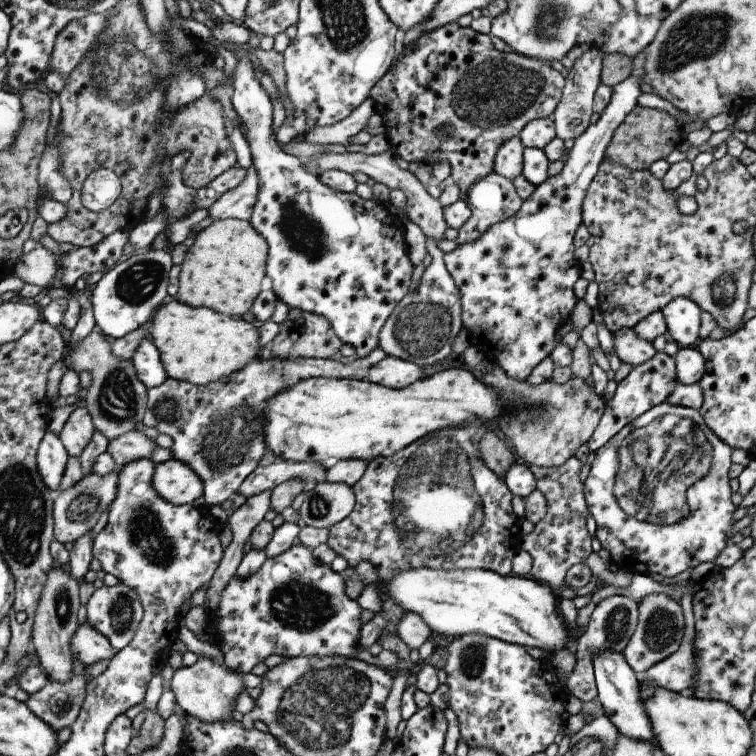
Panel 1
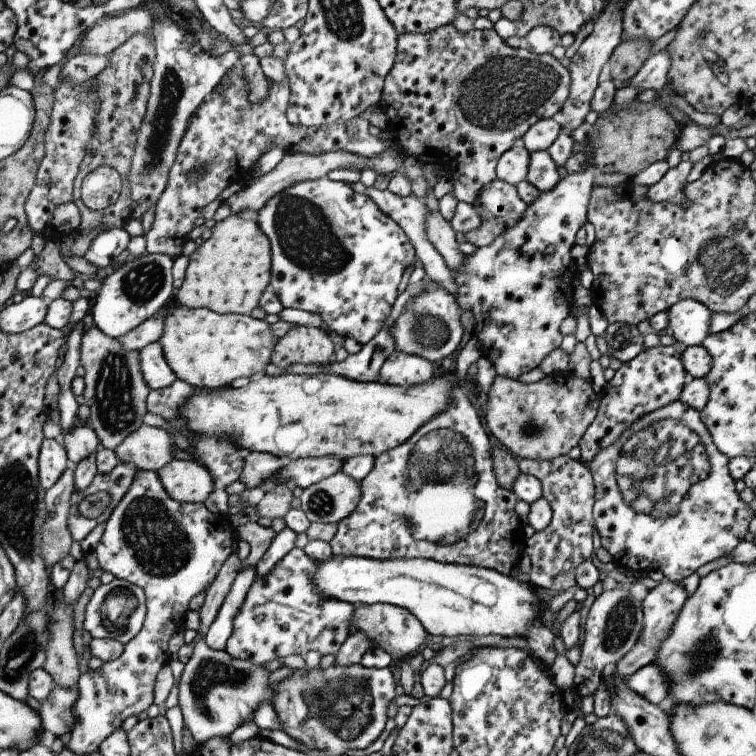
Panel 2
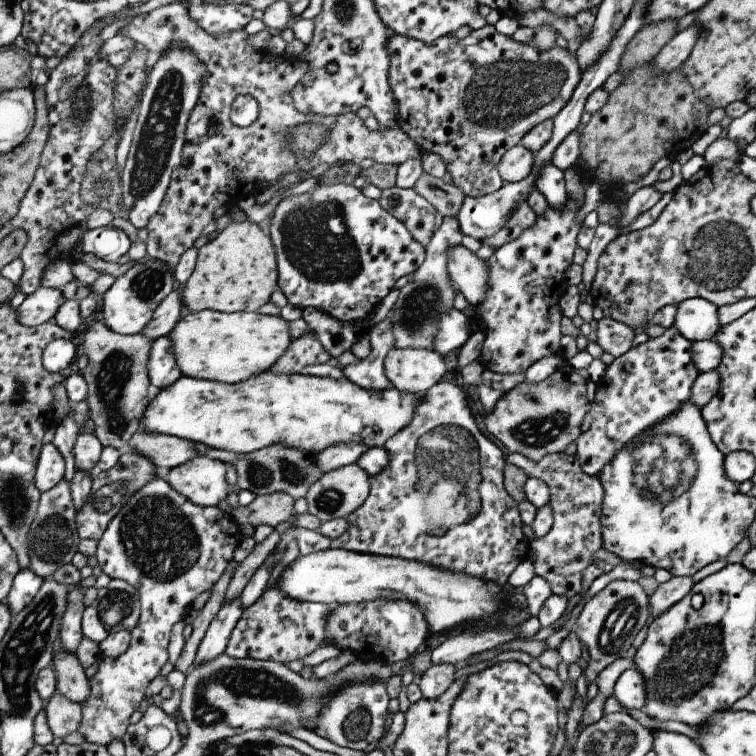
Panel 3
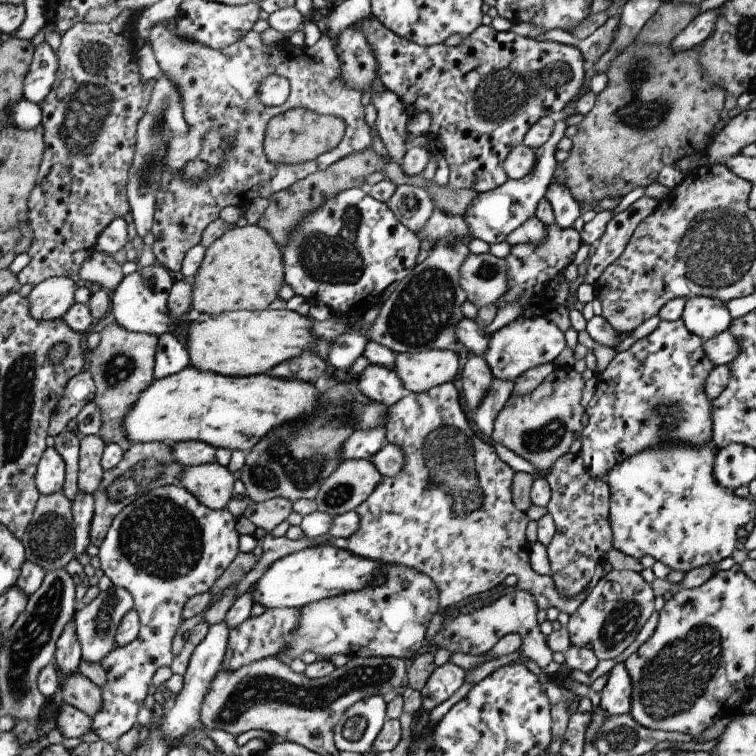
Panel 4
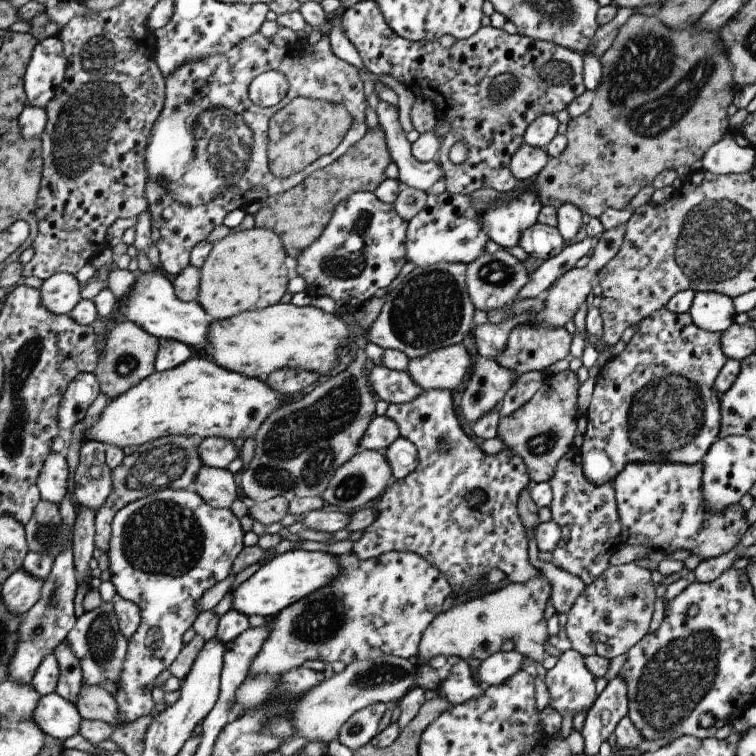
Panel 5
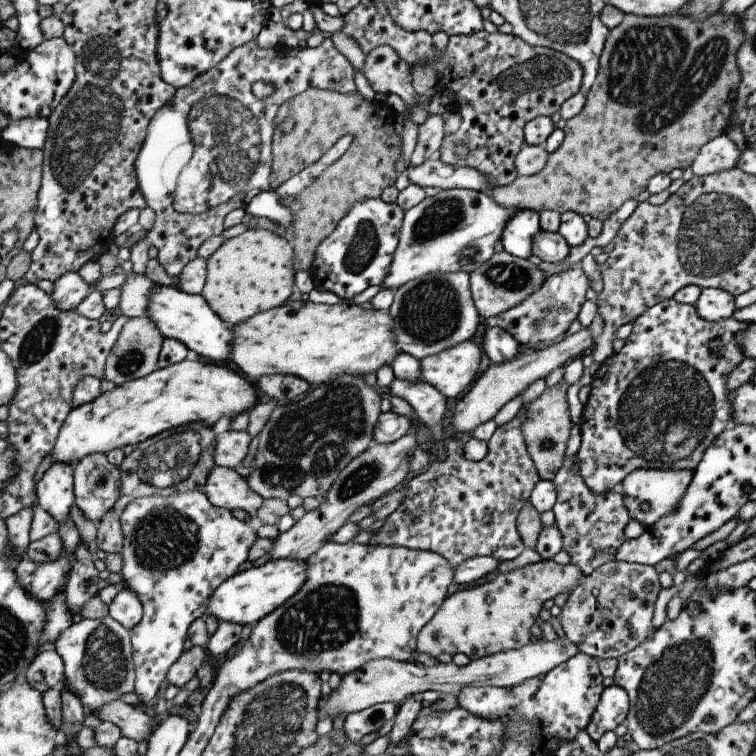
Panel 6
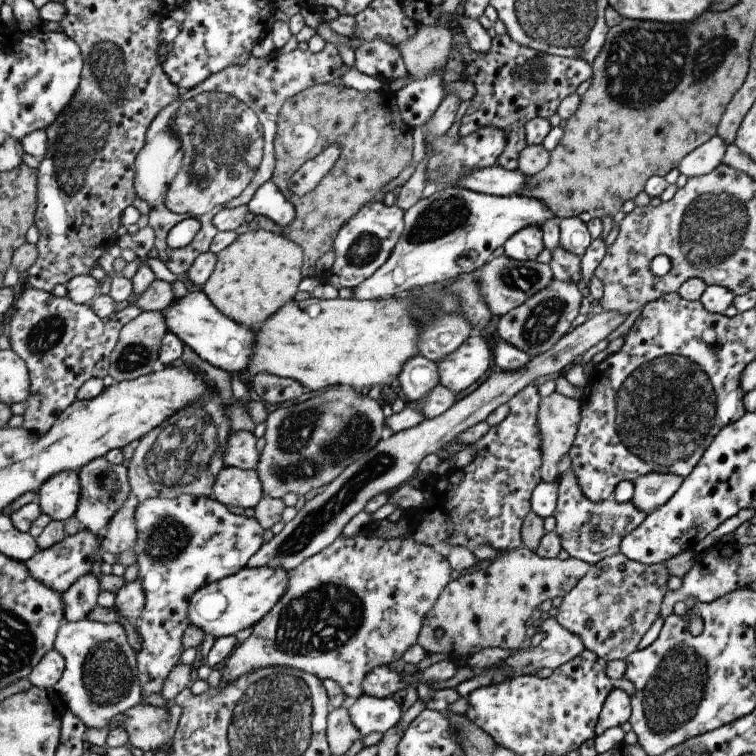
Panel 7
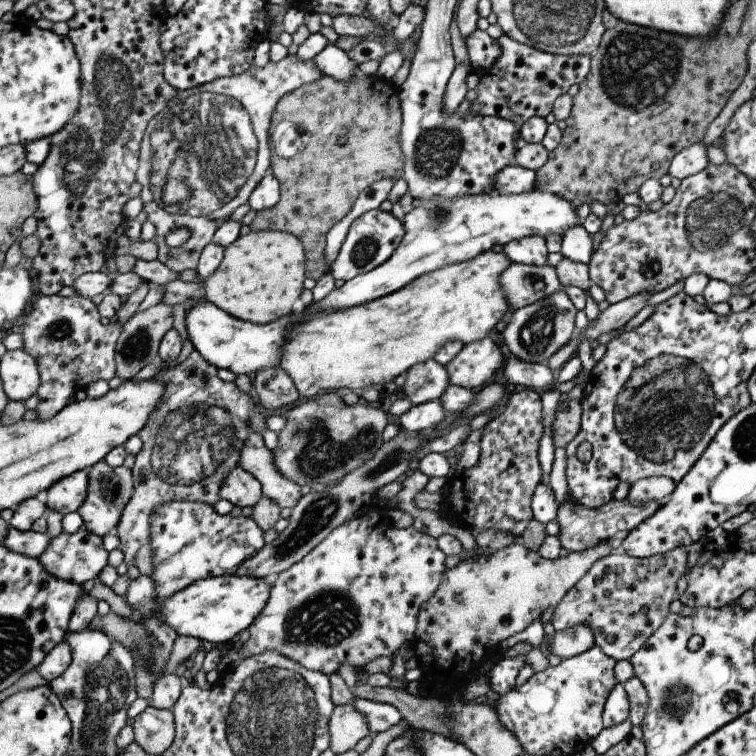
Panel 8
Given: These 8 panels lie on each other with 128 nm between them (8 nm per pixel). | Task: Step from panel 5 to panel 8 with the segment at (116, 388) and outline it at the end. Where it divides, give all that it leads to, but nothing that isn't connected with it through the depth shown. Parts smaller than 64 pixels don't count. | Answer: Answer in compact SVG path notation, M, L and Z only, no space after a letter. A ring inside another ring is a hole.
M160 302L147 310L138 310L121 329L115 352L116 376L130 381L142 368L159 360L162 338L173 329L172 306Z

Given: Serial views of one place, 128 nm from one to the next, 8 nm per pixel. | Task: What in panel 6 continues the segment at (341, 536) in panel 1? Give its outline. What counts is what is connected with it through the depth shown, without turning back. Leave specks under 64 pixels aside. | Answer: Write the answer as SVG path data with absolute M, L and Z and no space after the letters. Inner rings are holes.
M398 396L390 400L391 412L406 416L412 429L424 434L432 461L424 472L411 475L399 488L404 490L402 504L386 518L382 528L373 533L369 545L384 544L434 552L444 556L454 570L460 562L472 556L490 556L498 561L520 556L525 547L518 533L517 517L540 480L522 435L520 414L507 424L496 426L483 460L466 460L462 452L464 444L450 435L444 437L448 456L439 460L431 432L427 432L415 417L410 404Z

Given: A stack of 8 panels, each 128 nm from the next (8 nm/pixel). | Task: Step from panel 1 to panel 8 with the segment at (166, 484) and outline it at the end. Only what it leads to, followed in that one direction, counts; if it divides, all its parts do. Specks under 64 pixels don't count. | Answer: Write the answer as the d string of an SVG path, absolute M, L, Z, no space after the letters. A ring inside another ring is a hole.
M240 466L234 468L224 480L223 486L220 486L220 499L241 509L254 507L262 498L260 482Z

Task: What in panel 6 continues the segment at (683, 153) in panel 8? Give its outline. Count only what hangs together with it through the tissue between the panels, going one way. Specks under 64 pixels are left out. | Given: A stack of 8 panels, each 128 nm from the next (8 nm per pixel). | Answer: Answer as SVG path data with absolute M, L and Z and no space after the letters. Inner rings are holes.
M724 133L704 144L690 169L694 176L710 175L722 170L732 170L740 160L741 150Z

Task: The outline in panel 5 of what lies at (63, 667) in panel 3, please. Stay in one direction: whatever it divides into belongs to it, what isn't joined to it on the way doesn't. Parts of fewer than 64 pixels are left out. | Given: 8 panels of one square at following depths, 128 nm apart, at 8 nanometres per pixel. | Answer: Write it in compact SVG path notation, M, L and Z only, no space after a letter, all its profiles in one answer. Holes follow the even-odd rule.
M82 686L75 708L80 717L86 720L103 721L112 727L121 727L126 722L118 718L116 698L101 686Z

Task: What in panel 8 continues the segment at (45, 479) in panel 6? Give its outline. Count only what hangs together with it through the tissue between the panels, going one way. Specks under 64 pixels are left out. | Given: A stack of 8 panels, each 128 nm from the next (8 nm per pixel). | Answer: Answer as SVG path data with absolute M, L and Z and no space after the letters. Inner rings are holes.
M84 470L70 474L56 482L48 490L48 509L60 512L62 517L70 512L77 512L84 504L88 494L88 473Z

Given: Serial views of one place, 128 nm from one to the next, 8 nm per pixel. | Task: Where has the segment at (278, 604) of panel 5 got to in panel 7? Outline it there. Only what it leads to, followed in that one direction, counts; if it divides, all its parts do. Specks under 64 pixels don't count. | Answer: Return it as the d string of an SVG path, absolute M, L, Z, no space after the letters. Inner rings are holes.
M242 568L234 575L227 574L221 580L210 582L196 590L188 602L190 625L198 626L206 635L215 639L234 636L237 632L254 627L282 598L288 586L288 574L282 568Z

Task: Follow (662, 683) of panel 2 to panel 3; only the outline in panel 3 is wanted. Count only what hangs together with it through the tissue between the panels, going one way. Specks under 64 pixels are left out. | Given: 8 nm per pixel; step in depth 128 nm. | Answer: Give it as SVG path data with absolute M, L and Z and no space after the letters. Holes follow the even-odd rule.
M636 668L624 670L614 684L612 696L626 709L644 709L646 688L644 676Z

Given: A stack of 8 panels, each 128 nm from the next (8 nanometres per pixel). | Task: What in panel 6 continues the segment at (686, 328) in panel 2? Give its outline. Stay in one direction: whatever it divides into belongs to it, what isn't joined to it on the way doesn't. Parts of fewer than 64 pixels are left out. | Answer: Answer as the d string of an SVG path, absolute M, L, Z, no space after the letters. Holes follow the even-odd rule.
M709 287L704 289L696 302L696 312L708 320L708 322L718 322L731 318L736 309L735 298L726 290Z

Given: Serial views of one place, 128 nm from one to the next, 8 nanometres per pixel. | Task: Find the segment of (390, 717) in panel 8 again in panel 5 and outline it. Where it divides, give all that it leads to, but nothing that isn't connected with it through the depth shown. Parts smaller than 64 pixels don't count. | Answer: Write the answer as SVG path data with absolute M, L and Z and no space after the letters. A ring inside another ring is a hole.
M380 703L365 707L352 717L339 729L338 740L352 752L368 744L374 736L378 735L378 725L387 710L386 704Z

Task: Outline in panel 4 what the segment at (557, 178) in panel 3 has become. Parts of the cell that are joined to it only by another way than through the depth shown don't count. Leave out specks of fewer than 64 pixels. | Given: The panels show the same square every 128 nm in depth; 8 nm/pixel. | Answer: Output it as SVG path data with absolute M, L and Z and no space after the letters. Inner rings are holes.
M551 182L545 198L551 203L556 226L560 226L560 230L572 228L576 219L581 215L580 206L572 198L570 190L560 182Z

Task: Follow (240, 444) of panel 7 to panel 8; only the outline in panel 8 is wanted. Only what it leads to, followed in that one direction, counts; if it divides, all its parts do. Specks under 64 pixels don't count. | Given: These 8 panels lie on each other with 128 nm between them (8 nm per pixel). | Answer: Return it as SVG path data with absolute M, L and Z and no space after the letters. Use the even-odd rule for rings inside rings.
M252 432L246 438L240 458L238 458L238 465L260 482L263 496L276 502L280 509L293 510L303 497L302 486L298 482L288 480L286 476L278 472L272 451L266 448L260 433Z

